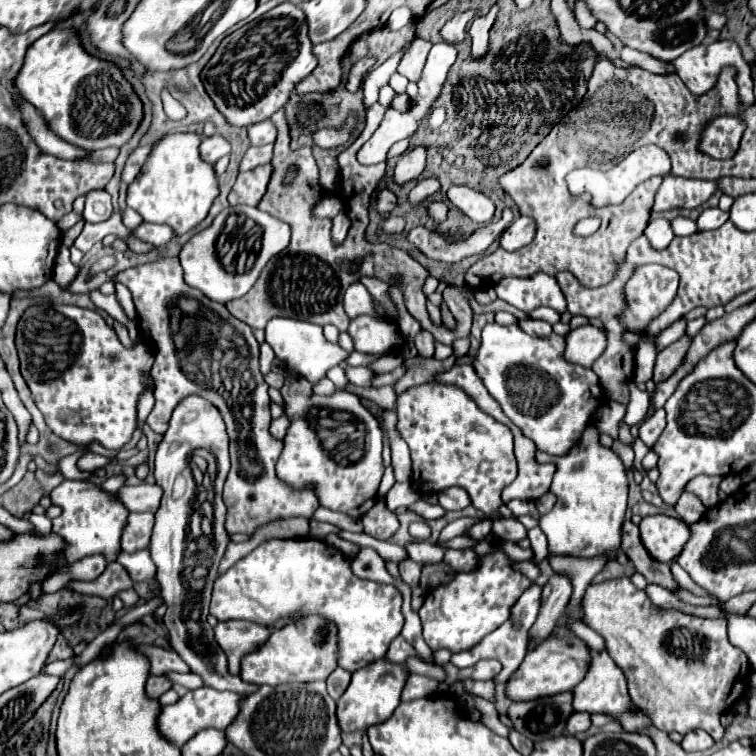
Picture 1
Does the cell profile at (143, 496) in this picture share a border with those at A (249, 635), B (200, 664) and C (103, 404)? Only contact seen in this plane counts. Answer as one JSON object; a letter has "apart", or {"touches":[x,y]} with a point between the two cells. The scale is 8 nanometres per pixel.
{"A":"apart","B":{"touches":[161,496]},"C":"apart"}

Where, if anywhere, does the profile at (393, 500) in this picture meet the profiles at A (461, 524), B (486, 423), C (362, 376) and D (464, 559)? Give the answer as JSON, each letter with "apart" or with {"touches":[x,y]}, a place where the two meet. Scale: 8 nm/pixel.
{"A":"apart","B":{"touches":[415,487]},"C":"apart","D":"apart"}

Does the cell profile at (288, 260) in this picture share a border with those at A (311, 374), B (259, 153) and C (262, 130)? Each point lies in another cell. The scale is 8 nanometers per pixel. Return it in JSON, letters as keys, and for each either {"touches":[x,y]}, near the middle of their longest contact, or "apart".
{"A":{"touches":[293,319]},"B":{"touches":[272,152]},"C":{"touches":[276,129]}}

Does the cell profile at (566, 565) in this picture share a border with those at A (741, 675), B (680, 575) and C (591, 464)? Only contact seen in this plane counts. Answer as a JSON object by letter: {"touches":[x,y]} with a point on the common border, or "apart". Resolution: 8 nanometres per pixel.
{"A":{"touches":[582,599]},"B":"apart","C":{"touches":[579,556]}}

